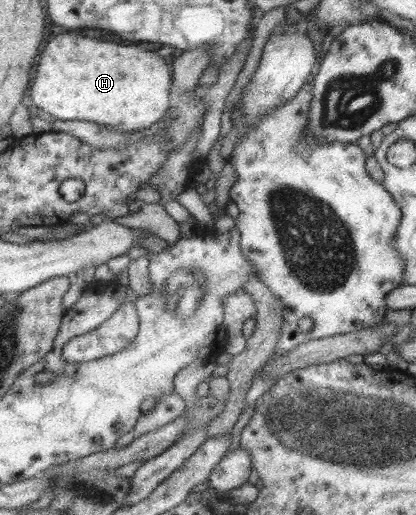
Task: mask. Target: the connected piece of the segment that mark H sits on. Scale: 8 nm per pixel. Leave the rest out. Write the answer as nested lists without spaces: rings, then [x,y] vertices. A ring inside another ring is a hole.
[[[65,31],[63,34],[57,34],[52,40],[49,40],[48,42],[45,43],[45,47],[43,48],[43,52],[39,54],[39,62],[37,62],[37,68],[35,68],[35,78],[33,78],[33,82],[31,82],[31,86],[29,89],[29,98],[31,99],[31,102],[42,112],[47,112],[47,114],[51,115],[55,119],[59,120],[66,120],[66,121],[91,121],[91,122],[96,122],[97,125],[105,125],[108,129],[119,129],[120,131],[127,131],[128,133],[136,131],[136,130],[141,130],[141,129],[146,129],[147,127],[150,127],[153,122],[158,121],[159,119],[162,118],[163,113],[165,112],[165,109],[169,106],[171,106],[172,102],[172,94],[170,91],[170,82],[171,82],[171,77],[170,77],[170,67],[167,66],[167,62],[165,62],[164,58],[161,58],[161,56],[157,56],[157,53],[153,54],[153,52],[149,52],[149,50],[143,50],[141,46],[125,46],[122,43],[117,43],[117,42],[112,42],[111,40],[103,40],[103,38],[108,38],[108,37],[99,37],[99,38],[91,38],[91,37],[86,37],[81,35],[81,32],[79,31]]]

